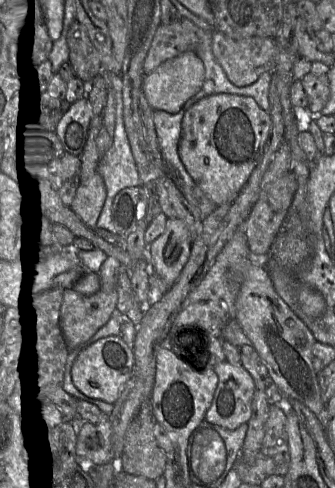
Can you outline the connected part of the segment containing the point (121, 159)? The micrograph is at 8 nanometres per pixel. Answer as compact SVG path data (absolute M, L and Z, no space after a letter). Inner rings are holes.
M116 92L115 100L116 115L112 144L100 159L98 166L98 173L102 176L106 187L106 200L96 223L97 228L107 230L113 234L116 234L112 216L112 205L115 196L125 188L142 185L125 131L122 92Z

